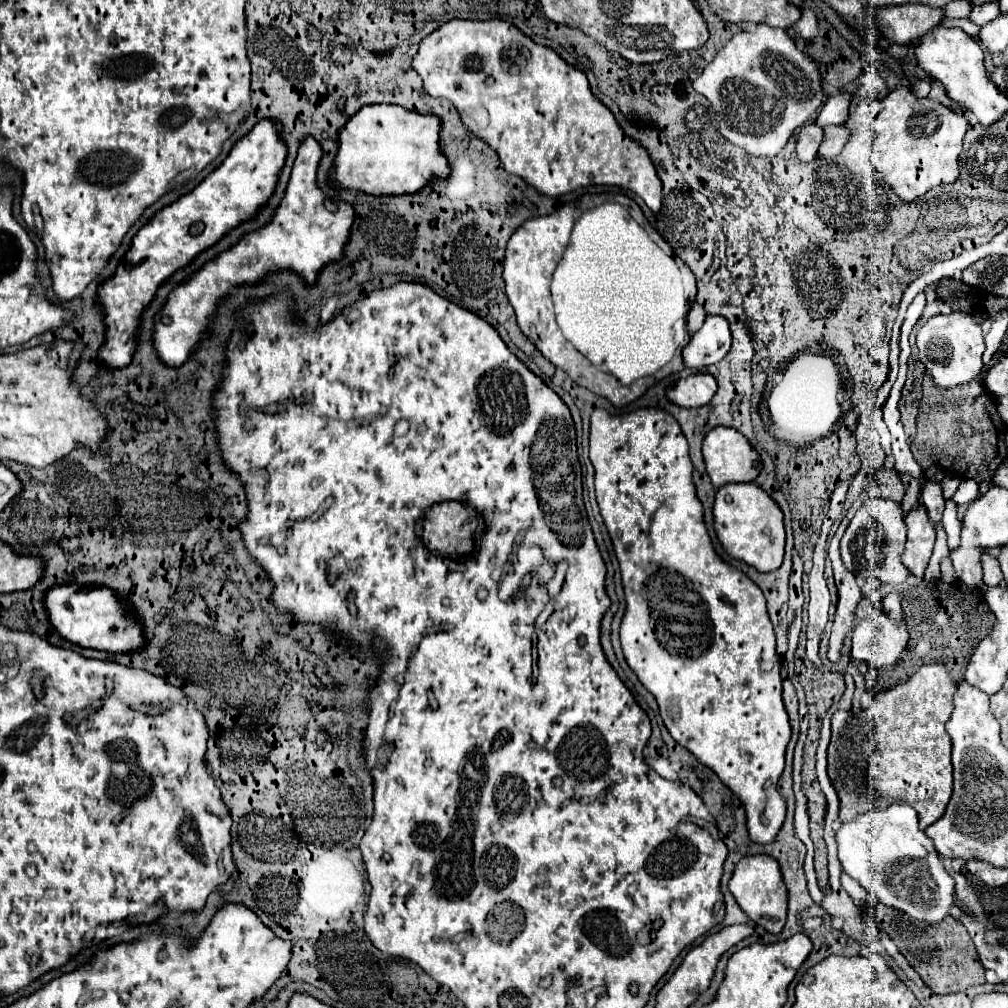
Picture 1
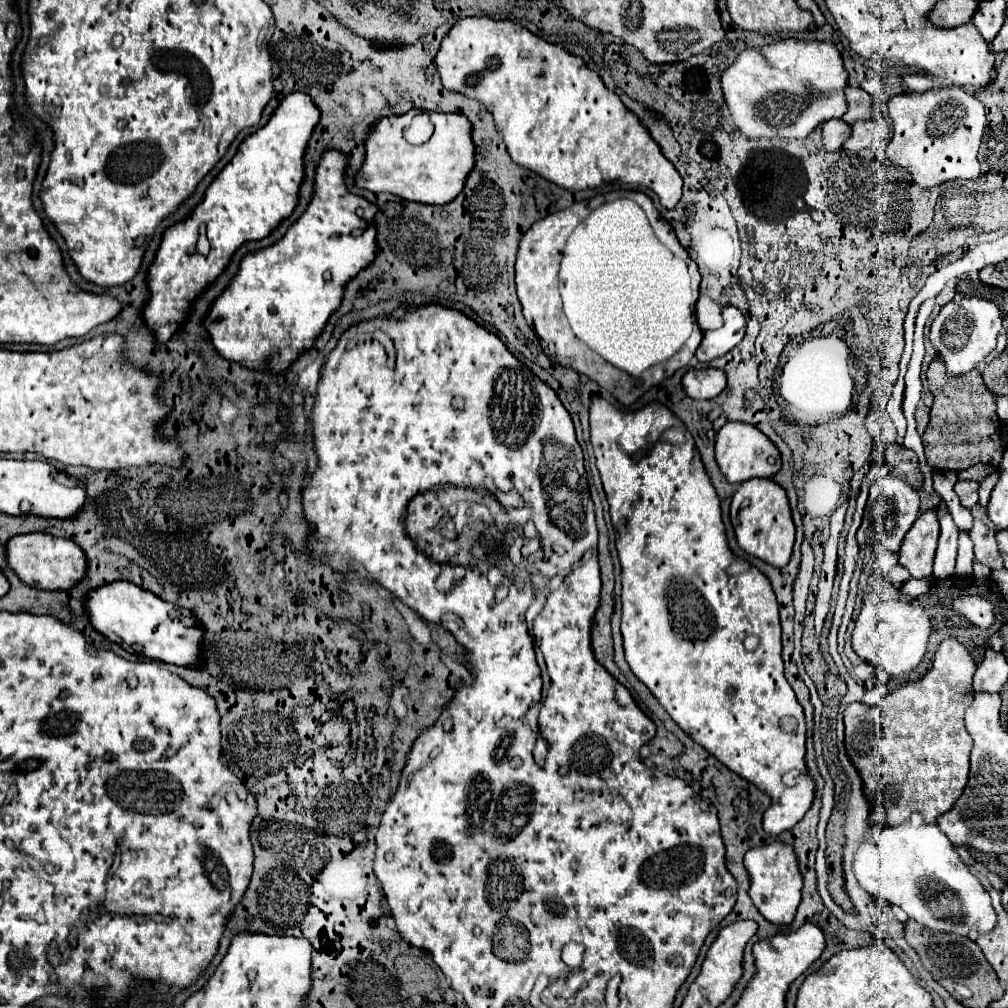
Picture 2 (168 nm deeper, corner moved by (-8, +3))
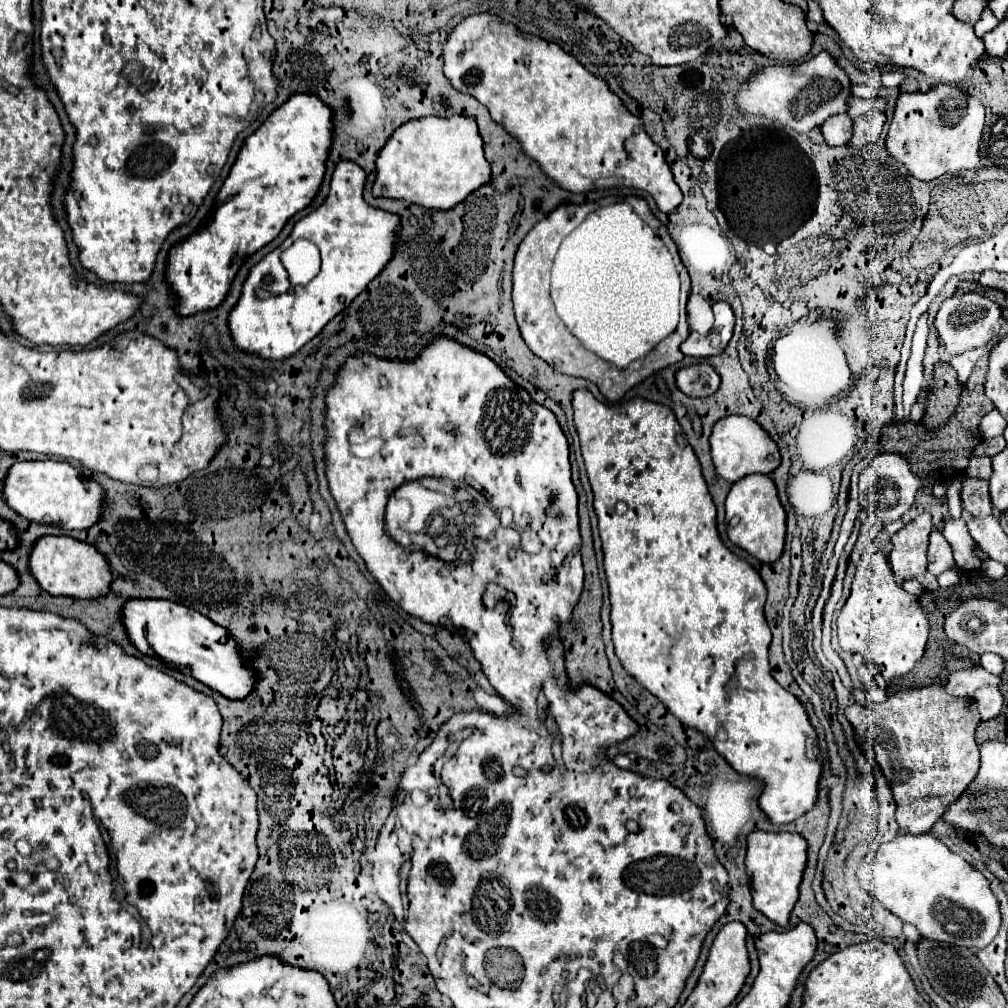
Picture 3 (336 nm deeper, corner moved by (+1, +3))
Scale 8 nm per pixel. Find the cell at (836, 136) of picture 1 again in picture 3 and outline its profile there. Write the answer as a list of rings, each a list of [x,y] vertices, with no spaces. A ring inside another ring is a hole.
[[[871,111],[866,116],[860,116],[854,120],[854,134],[852,140],[848,142],[848,146],[852,148],[860,148],[866,144],[872,144],[874,140],[878,140],[880,132],[884,128],[886,115],[883,112]]]

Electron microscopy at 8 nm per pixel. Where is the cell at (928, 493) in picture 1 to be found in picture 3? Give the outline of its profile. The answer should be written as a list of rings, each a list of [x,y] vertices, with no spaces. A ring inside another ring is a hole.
[[[932,530],[930,546],[928,546],[928,572],[938,576],[952,566],[954,566],[954,558],[952,558],[950,544],[946,542],[940,530]]]

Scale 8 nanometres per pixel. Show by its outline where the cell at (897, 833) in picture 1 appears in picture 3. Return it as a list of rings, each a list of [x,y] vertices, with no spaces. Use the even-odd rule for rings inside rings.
[[[930,832],[904,834],[904,836],[896,836],[894,840],[886,844],[880,844],[874,860],[864,858],[858,864],[856,880],[866,892],[874,894],[886,910],[890,910],[900,920],[914,924],[924,938],[940,940],[940,942],[948,942],[956,946],[966,946],[966,948],[984,948],[998,934],[1000,910],[998,910],[998,900],[992,894],[988,880],[978,870],[974,870],[962,856],[950,852]]]

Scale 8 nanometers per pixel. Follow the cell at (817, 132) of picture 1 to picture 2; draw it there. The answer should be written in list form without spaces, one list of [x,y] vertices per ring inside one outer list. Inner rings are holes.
[[[827,120],[823,124],[823,148],[829,152],[841,150],[849,134],[851,134],[851,124],[843,120]]]

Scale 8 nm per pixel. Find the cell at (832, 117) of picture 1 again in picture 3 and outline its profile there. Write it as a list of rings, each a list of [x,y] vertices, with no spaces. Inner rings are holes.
[[[850,96],[848,102],[850,102],[850,104],[848,104],[846,114],[848,114],[850,118],[858,118],[858,116],[868,114],[868,112],[874,110],[874,108],[882,108],[882,104],[878,102],[878,98],[876,98],[876,100],[864,100],[864,98],[858,98],[858,96]]]

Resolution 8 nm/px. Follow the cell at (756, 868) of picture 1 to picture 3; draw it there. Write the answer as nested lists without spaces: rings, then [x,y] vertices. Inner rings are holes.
[[[752,832],[748,834],[746,848],[746,874],[752,880],[752,904],[758,912],[762,912],[768,920],[778,926],[788,924],[788,916],[798,900],[798,886],[802,880],[802,870],[806,864],[806,842],[798,834],[790,832]]]

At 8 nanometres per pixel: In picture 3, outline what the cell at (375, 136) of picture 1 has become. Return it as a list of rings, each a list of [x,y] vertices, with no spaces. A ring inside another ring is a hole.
[[[426,116],[408,120],[388,138],[376,158],[374,196],[400,198],[422,208],[448,210],[472,190],[490,180],[490,164],[484,158],[478,126],[468,116]]]

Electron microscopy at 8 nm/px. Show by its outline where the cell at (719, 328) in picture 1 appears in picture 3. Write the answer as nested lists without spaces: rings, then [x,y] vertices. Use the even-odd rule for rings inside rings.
[[[714,302],[712,310],[714,310],[714,316],[716,316],[712,330],[708,334],[692,332],[688,336],[688,340],[682,344],[682,352],[686,356],[708,358],[708,356],[720,354],[726,348],[726,344],[730,342],[732,330],[734,330],[734,312],[732,312],[730,304]]]

